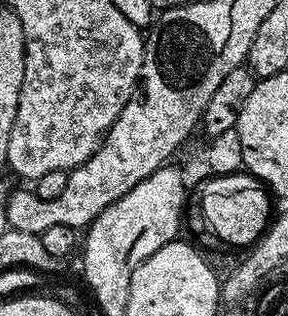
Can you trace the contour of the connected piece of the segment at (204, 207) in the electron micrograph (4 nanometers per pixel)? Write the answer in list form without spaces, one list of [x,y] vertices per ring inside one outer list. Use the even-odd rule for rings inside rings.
[[[248,172],[223,174],[210,177],[208,180],[210,182],[202,188],[201,199],[199,199],[203,216],[207,216],[207,224],[219,235],[226,247],[252,247],[253,243],[265,233],[271,222],[270,195],[266,187]]]

